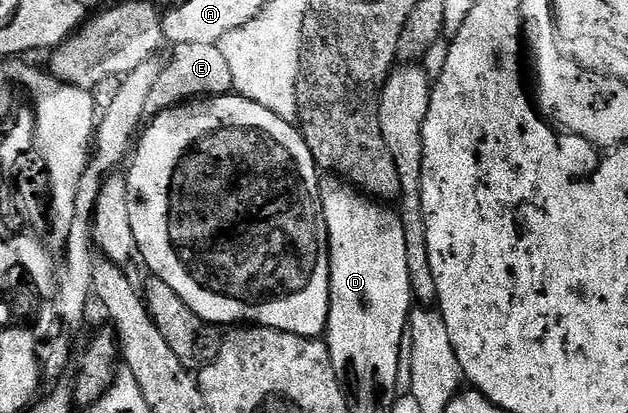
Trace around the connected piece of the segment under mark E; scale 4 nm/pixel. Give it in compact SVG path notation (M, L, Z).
M218 44L213 45L181 45L174 49L175 53L163 65L153 90L149 90L149 98L145 101L148 117L159 112L175 108L200 98L225 96L232 91L233 74L229 71L229 62L225 62L225 54L221 54Z

